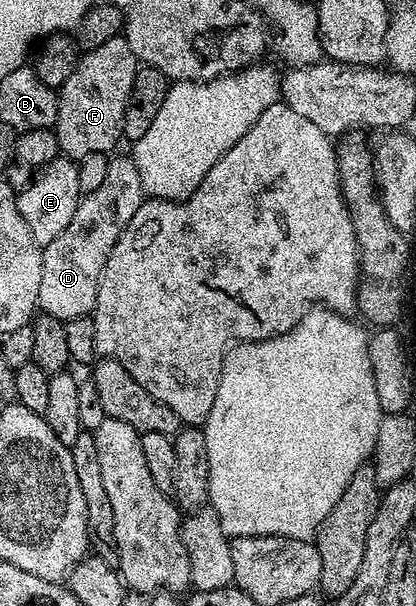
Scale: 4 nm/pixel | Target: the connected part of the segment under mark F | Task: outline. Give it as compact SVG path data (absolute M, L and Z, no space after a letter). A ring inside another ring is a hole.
M122 35L105 36L100 45L87 50L77 60L57 96L54 132L63 156L79 163L86 155L113 152L111 149L122 141L124 115L130 104L137 68L134 51L130 51L130 43L126 43Z

